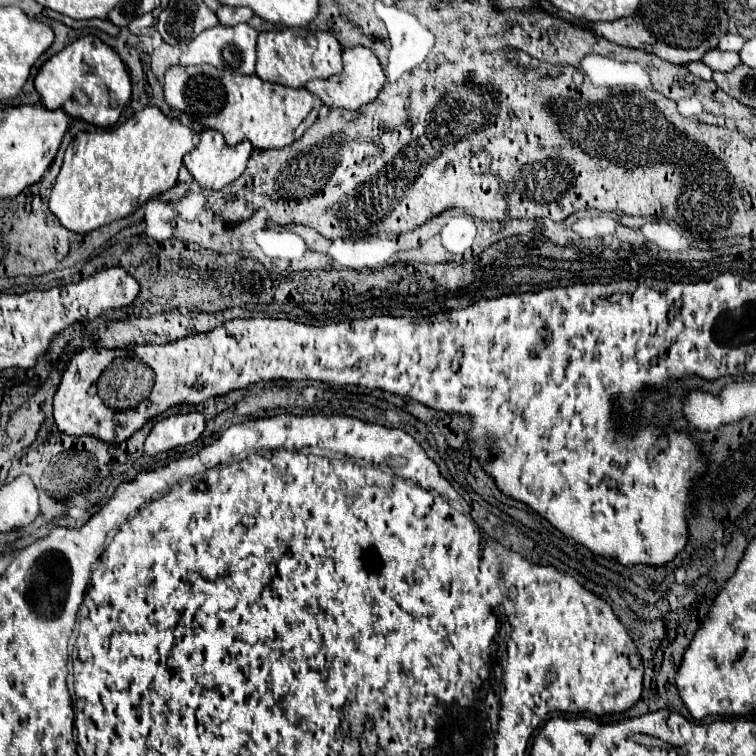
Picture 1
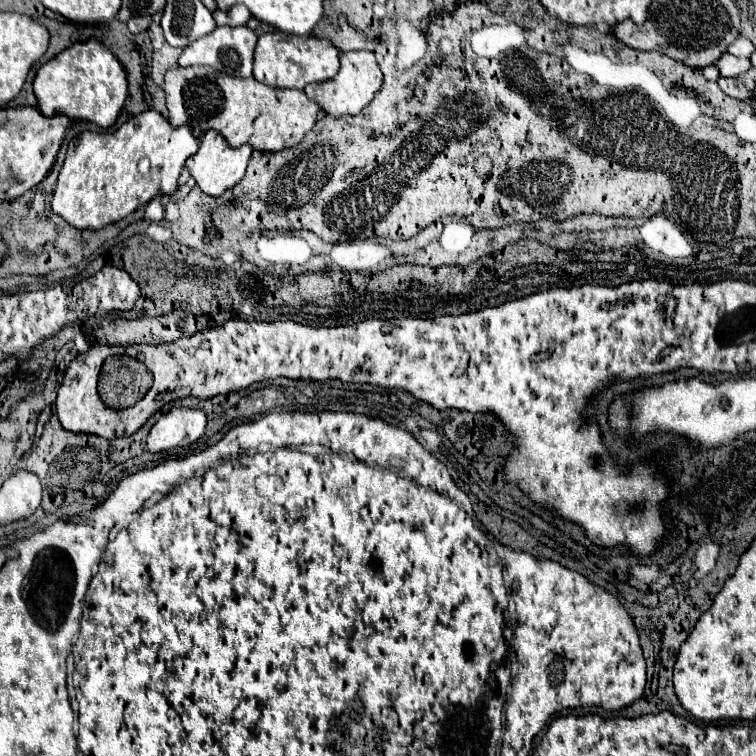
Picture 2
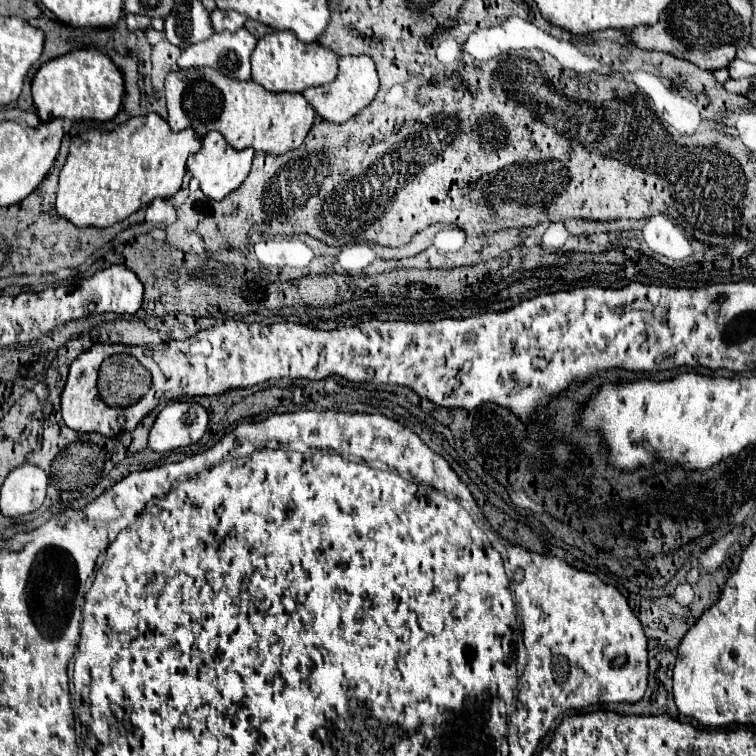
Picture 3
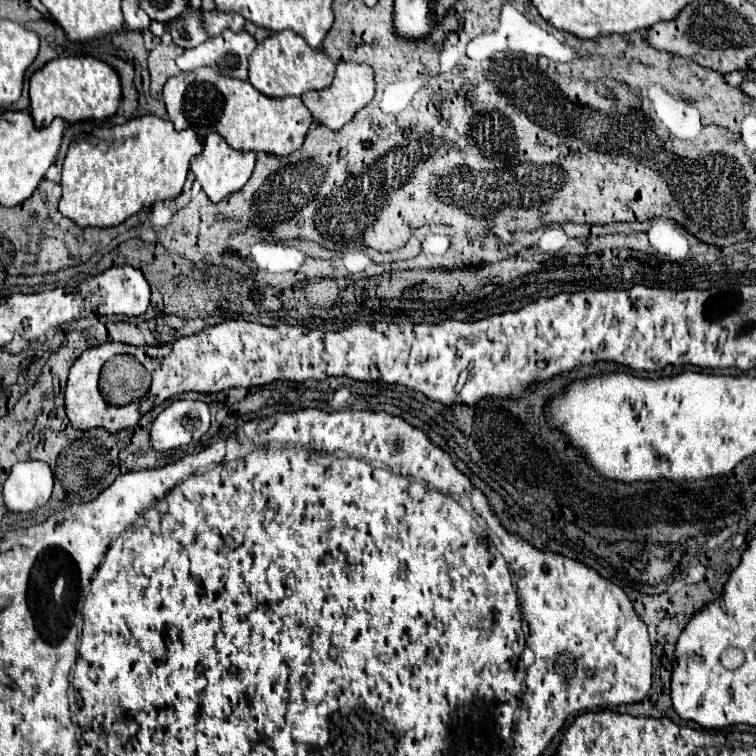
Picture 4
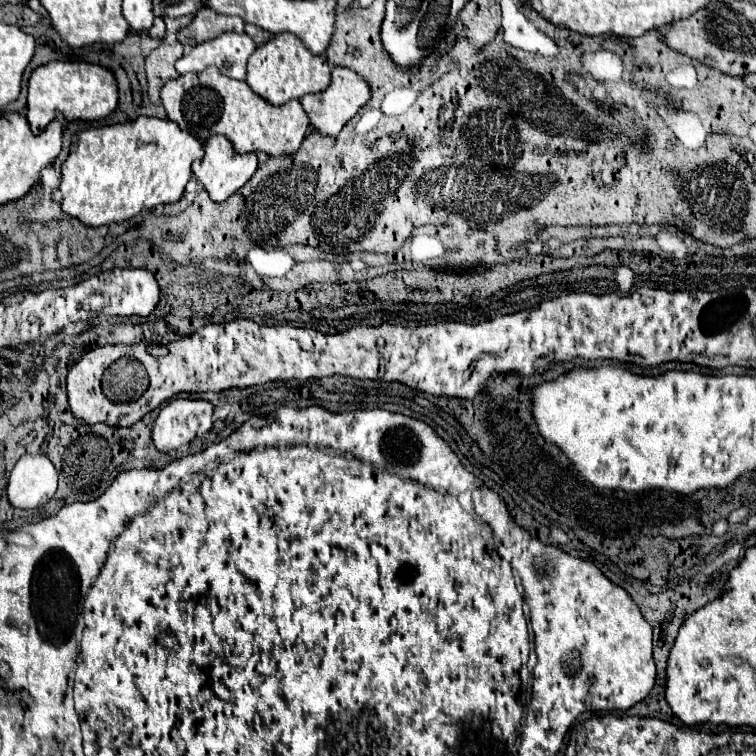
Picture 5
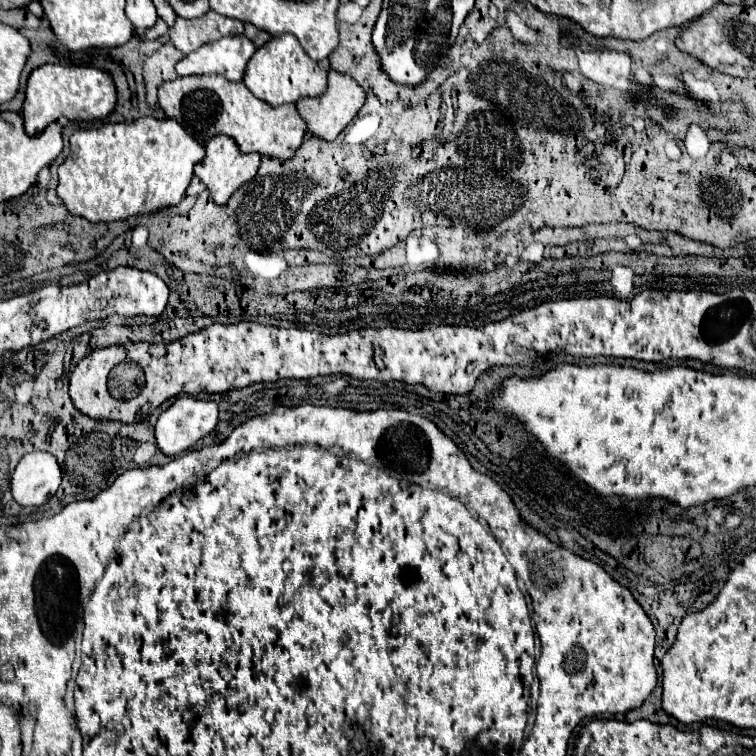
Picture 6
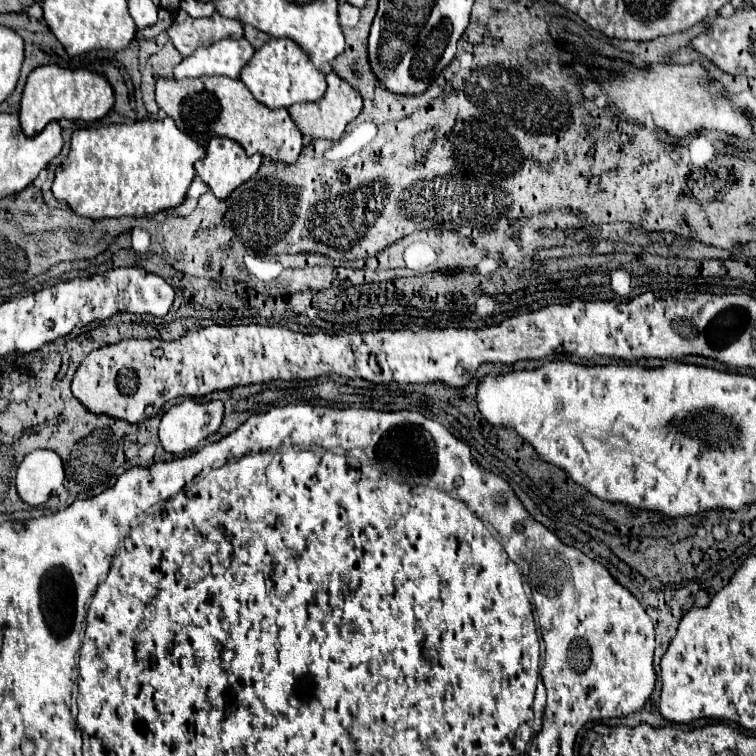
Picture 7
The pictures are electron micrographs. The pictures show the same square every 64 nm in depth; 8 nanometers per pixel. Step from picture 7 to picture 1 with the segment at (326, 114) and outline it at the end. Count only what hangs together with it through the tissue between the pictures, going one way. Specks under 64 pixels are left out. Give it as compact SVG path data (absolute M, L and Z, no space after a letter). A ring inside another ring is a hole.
M356 46L356 48L348 48L342 52L342 60L344 60L344 70L332 78L326 80L310 80L306 84L306 90L320 98L324 106L328 108L338 108L338 110L348 110L348 112L356 112L360 110L364 104L372 102L378 92L384 86L384 72L382 66L378 62L378 58L374 56L374 52L370 48L364 46Z

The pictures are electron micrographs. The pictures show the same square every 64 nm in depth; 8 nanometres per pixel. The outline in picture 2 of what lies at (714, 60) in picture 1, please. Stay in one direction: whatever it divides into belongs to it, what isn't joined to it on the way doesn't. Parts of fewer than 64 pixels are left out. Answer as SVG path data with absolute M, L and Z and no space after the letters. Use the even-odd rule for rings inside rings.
M724 54L716 66L720 68L722 76L740 76L744 74L748 68L752 68L752 62L748 58L736 58L732 54Z

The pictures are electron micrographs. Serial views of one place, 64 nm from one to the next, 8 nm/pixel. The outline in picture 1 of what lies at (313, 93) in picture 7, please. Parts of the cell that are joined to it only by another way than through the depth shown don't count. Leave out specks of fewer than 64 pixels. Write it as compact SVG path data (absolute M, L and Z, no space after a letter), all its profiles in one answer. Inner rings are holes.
M296 28L260 32L256 54L258 54L256 76L260 76L260 80L292 88L302 88L308 80L328 78L342 70L342 58L340 58L342 46L328 32L320 32L320 36L310 30L296 30Z

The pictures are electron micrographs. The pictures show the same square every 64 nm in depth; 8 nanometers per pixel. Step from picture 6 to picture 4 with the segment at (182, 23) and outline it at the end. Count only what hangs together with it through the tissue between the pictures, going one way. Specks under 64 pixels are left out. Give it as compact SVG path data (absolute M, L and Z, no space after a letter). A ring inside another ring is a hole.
M212 10L200 12L200 20L202 20L202 28L206 30L208 38L218 36L224 30L232 30L232 32L240 32L244 30L244 18L236 12L220 12L220 10Z

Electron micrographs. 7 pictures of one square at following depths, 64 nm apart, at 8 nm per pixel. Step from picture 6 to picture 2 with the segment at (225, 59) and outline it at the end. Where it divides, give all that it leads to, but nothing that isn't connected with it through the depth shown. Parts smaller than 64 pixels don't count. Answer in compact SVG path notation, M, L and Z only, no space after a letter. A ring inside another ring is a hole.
M222 26L222 28L216 28L214 32L198 38L190 46L186 46L184 52L180 54L178 64L182 68L184 66L212 66L218 72L238 76L238 78L248 78L248 76L252 76L252 54L254 54L256 40L258 40L256 34L246 26L236 26L236 28Z

